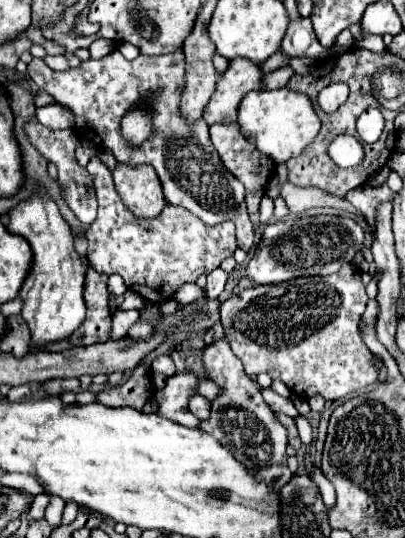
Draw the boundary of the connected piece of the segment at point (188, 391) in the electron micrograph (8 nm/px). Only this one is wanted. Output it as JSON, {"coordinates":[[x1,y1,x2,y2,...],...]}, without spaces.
{"coordinates":[[192,370,170,376,166,386,154,394,158,402,158,414,188,428,200,428,200,420,188,410,188,400,196,394,198,376]]}

